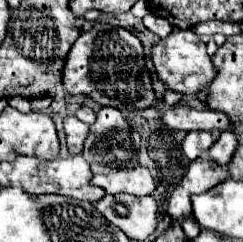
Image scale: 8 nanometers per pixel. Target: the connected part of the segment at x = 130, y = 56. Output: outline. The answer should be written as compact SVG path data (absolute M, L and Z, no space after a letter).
M94 22L88 32L78 36L62 70L62 84L68 94L84 94L100 106L112 106L122 112L142 110L156 104L140 40L132 32L112 24Z

